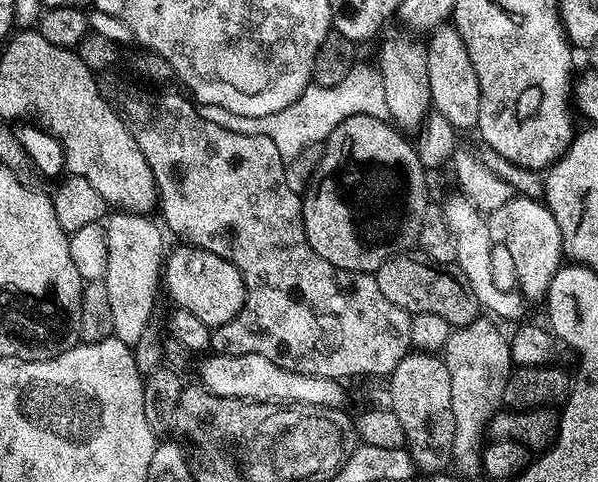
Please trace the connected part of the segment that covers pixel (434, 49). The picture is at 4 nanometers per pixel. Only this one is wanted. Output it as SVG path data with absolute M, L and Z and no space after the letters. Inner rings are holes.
M444 23L426 38L427 62L429 63L429 91L431 92L431 104L434 112L445 119L457 130L474 130L479 124L479 112L481 111L481 87L477 83L477 71L473 71L473 63L469 60L469 51L465 51L465 45L461 35L455 30L454 24Z

